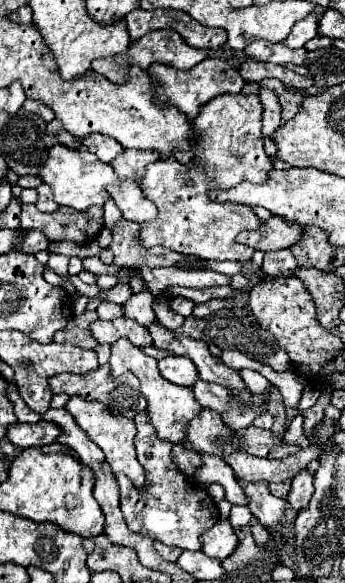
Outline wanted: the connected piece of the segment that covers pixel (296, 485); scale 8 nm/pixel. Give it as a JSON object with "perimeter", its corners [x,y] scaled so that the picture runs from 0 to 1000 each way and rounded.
{"perimeter":[[[872,806],[843,827],[832,861],[838,861],[843,875],[855,875],[867,882],[884,868],[896,868],[901,851],[907,851],[907,813],[896,813],[890,806]]]}

